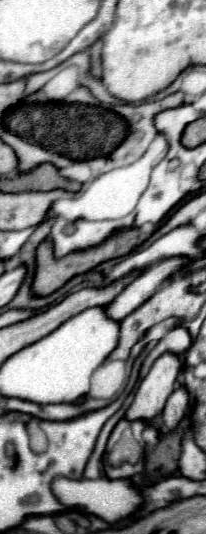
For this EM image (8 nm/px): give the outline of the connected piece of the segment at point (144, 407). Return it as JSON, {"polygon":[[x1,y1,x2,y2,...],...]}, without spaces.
{"polygon":[[173,354,159,356,149,370,149,374,141,380,133,404,127,408,127,420,143,420,149,422,157,414,161,414,169,394,173,392,175,380,181,370,181,358]]}

